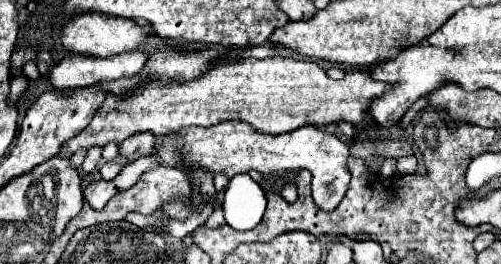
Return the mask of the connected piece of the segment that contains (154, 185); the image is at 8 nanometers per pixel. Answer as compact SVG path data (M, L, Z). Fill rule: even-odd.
M156 166L156 168L148 170L148 172L144 172L144 174L140 176L140 180L138 180L132 188L128 188L128 190L124 190L124 192L112 196L110 202L108 202L102 210L94 210L94 208L88 204L88 200L84 200L82 210L78 212L78 216L74 216L74 218L68 222L66 228L68 228L68 232L76 232L78 228L86 228L86 226L92 226L92 224L102 224L102 222L110 222L110 220L124 220L128 212L142 212L142 214L154 212L154 210L158 210L164 202L174 200L174 198L180 196L180 194L184 196L184 200L188 198L186 194L190 194L190 184L188 184L186 176L184 176L180 170L176 170L176 168L164 168L164 166L158 168L158 166Z

